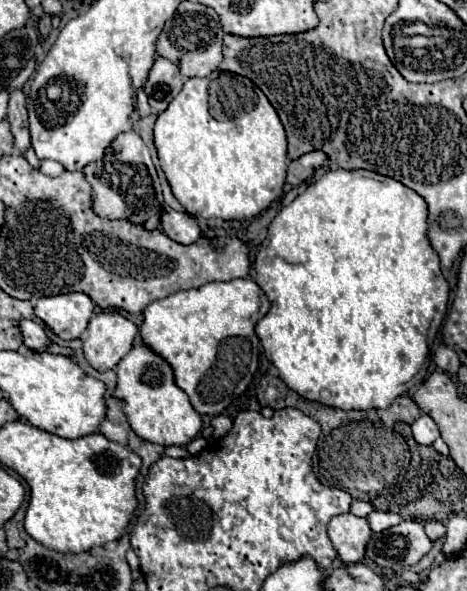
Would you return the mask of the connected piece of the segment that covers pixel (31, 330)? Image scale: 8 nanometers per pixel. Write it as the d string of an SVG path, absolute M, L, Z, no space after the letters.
M22 321L20 323L20 331L24 337L24 345L36 353L44 353L50 347L50 339L44 331L44 327L36 321Z

